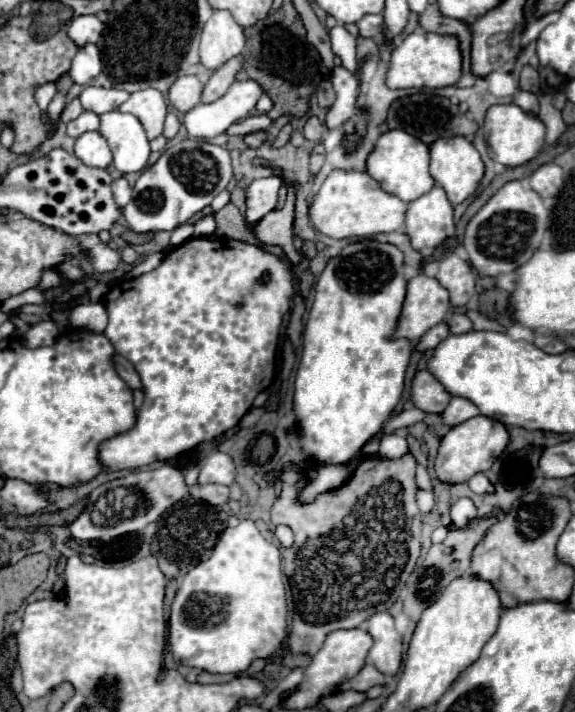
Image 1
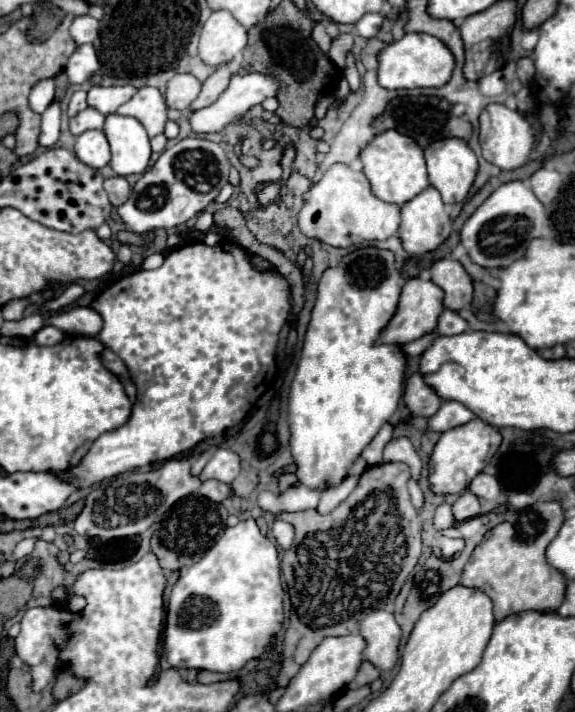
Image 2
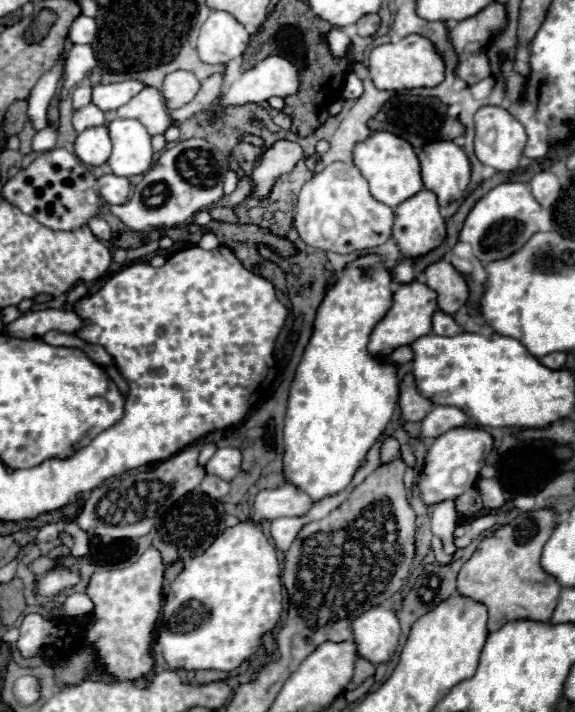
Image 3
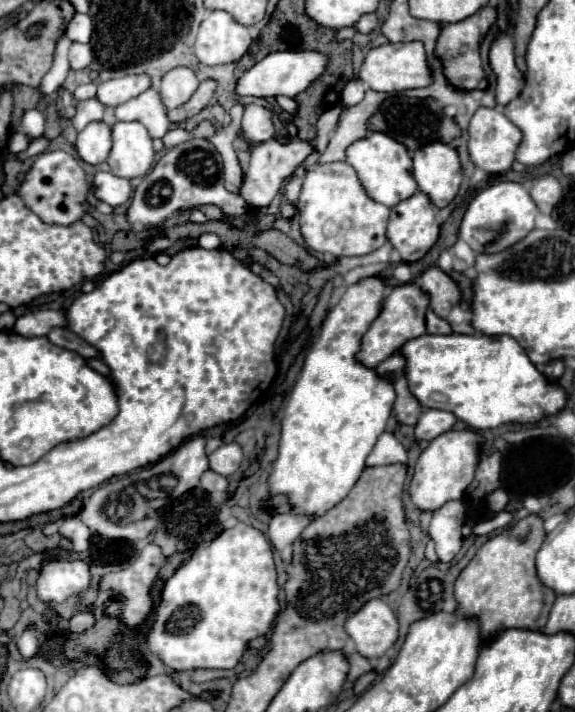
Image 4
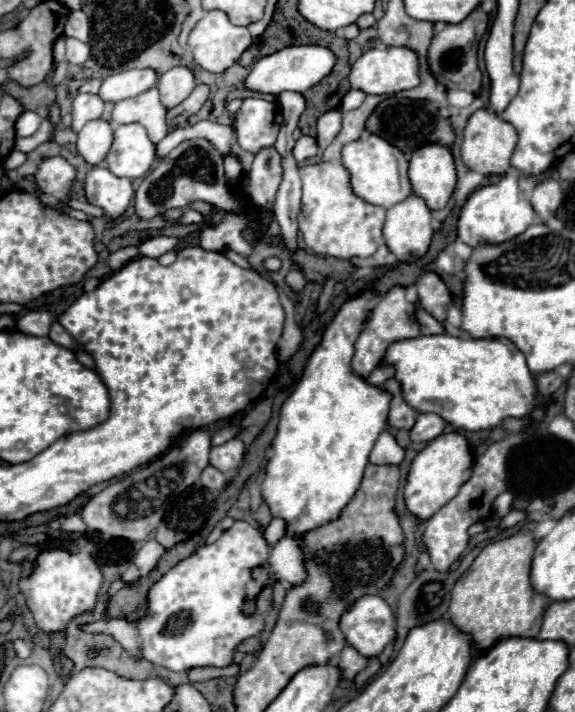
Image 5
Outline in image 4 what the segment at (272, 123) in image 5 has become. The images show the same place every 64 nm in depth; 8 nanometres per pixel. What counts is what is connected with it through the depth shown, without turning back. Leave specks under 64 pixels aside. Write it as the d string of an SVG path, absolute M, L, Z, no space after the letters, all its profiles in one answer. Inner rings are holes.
M246 106L242 118L242 130L246 138L252 142L266 142L274 134L274 124L270 120L270 112L262 106Z

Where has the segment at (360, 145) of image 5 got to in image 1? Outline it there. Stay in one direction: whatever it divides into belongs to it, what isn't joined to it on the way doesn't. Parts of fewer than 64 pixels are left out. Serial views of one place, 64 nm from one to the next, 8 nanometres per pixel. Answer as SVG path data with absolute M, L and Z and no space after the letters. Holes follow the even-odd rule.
M388 130L380 136L374 152L368 156L368 174L374 176L386 192L396 194L404 202L414 202L436 184L430 176L430 146L402 130Z

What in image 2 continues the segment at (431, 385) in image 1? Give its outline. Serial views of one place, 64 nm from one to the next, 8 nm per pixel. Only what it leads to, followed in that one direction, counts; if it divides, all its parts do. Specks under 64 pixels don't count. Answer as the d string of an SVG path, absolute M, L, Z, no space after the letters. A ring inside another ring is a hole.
M416 372L408 378L404 400L406 400L406 406L410 408L412 416L426 416L426 418L434 416L444 402L434 392L434 388L424 382L424 376L420 372Z

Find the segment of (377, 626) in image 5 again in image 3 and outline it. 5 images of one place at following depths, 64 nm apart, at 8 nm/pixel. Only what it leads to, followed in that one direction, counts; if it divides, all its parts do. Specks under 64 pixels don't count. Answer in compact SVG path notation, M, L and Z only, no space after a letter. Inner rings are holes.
M382 606L358 616L352 630L354 642L358 644L358 654L376 666L388 662L392 650L398 646L400 622L392 610L384 610Z

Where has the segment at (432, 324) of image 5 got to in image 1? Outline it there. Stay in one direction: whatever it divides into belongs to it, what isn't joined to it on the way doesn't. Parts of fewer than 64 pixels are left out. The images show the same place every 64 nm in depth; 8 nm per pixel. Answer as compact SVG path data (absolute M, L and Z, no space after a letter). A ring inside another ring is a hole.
M450 314L450 318L448 318L448 322L450 322L450 332L452 334L464 334L464 332L470 332L472 330L472 322L470 322L470 318L466 316L466 314Z

